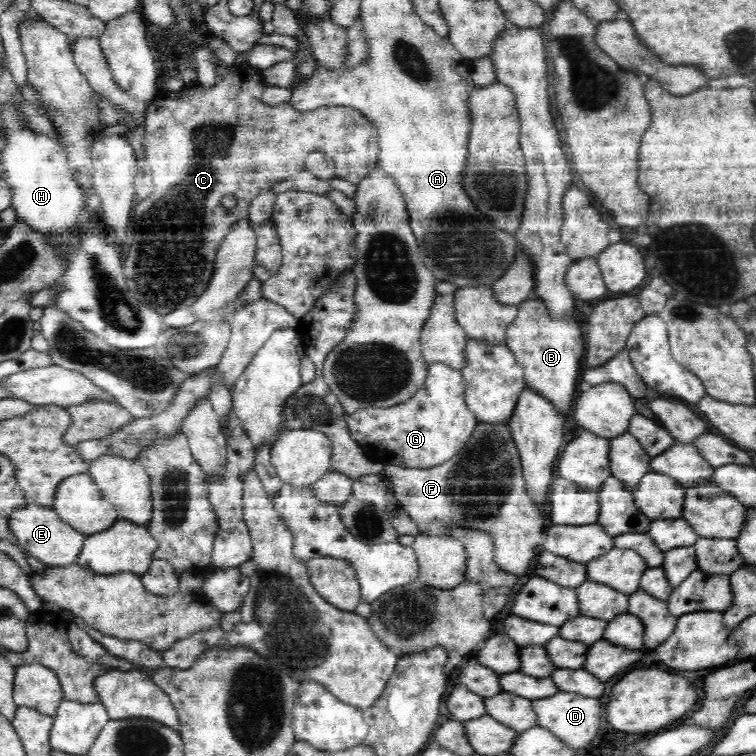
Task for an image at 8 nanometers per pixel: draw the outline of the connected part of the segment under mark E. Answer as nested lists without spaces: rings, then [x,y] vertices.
[[[27,503],[22,508],[16,508],[10,515],[11,532],[16,535],[18,546],[25,555],[34,555],[51,566],[68,566],[77,562],[78,554],[83,550],[86,535],[72,529],[72,526],[64,521],[60,521],[54,508]]]

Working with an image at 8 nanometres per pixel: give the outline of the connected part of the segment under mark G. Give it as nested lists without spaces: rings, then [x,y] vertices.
[[[436,362],[428,365],[424,386],[408,402],[391,407],[372,407],[345,414],[344,421],[354,441],[371,462],[390,463],[408,468],[429,469],[454,458],[467,444],[478,424],[476,416],[466,405],[464,377],[460,370],[454,370]]]

